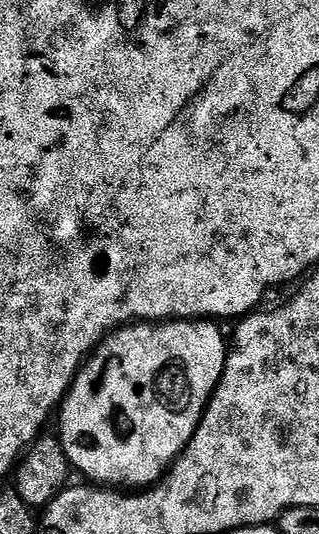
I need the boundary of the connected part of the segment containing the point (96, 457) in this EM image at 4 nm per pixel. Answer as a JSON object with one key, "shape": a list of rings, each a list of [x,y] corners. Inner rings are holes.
{"shape":[[[176,319],[158,323],[132,323],[123,326],[122,329],[116,329],[115,332],[109,333],[103,338],[103,342],[80,365],[79,374],[75,376],[74,383],[69,387],[67,396],[64,397],[62,405],[57,410],[57,421],[59,417],[57,436],[65,447],[65,455],[71,461],[71,468],[76,474],[84,473],[87,476],[84,478],[88,482],[98,483],[103,487],[122,487],[127,491],[142,490],[144,487],[156,485],[162,479],[164,473],[170,469],[171,462],[183,454],[189,439],[193,439],[203,418],[203,412],[206,411],[207,404],[211,402],[217,383],[225,371],[229,341],[226,336],[223,338],[222,331],[215,325],[218,324],[211,319]]]}

